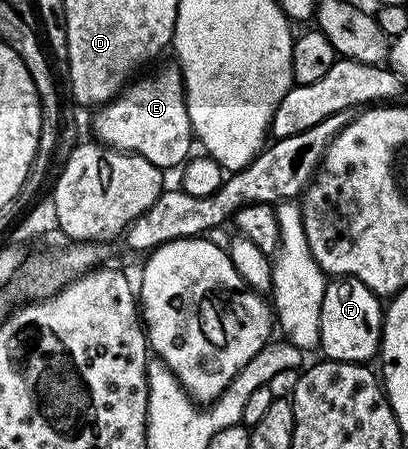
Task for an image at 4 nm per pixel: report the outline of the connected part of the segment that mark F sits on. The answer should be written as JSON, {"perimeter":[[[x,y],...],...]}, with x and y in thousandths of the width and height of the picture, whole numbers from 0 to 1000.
{"perimeter":[[[870,617],[804,624],[787,673],[779,775],[792,777],[789,793],[806,804],[907,806],[939,755],[941,695],[931,661]]]}

